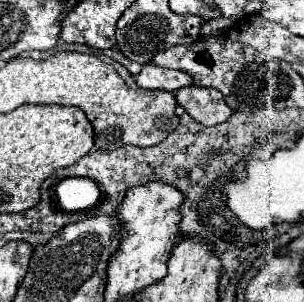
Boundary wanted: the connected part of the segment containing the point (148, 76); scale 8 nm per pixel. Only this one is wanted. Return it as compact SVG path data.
M144 65L140 75L136 77L136 83L142 89L162 89L162 91L178 91L180 87L188 87L192 85L192 77L188 77L184 71L174 71L174 69L162 69L158 65Z

